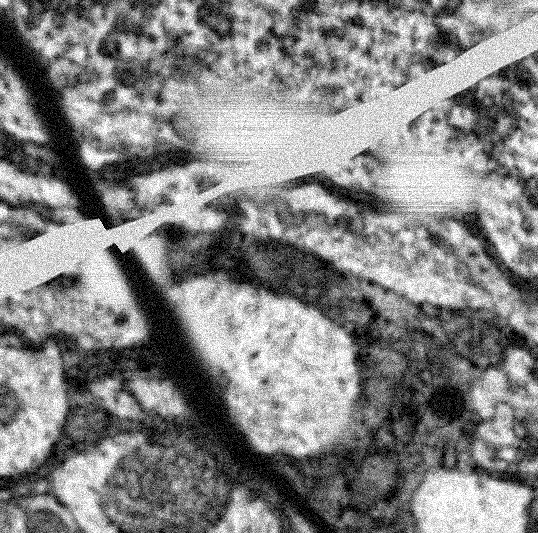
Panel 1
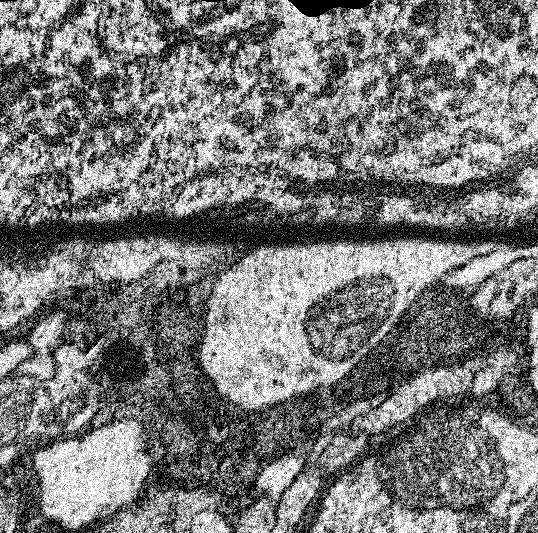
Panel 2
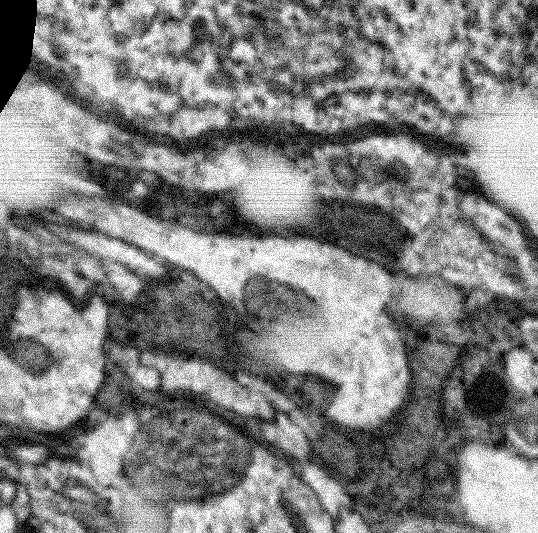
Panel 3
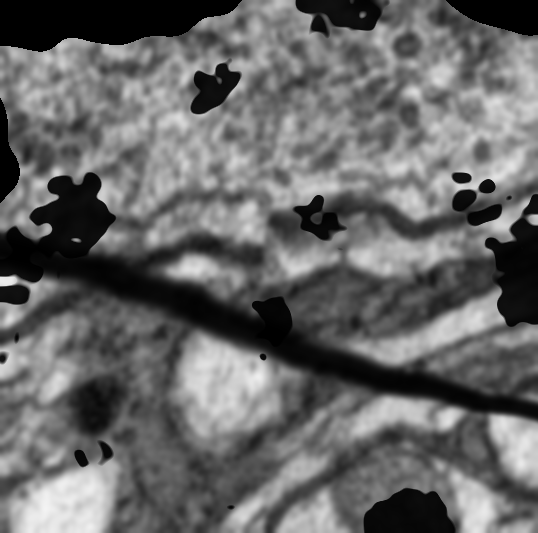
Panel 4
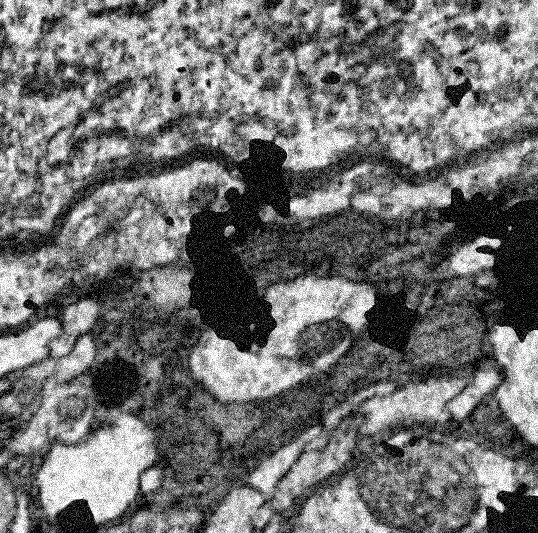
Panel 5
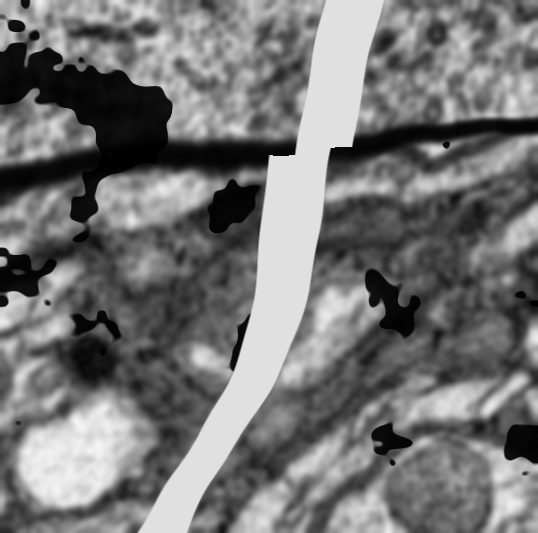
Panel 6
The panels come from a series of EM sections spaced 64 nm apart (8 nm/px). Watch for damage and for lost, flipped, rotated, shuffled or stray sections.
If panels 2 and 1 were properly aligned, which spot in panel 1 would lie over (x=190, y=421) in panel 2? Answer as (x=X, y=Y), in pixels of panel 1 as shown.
(x=364, y=458)

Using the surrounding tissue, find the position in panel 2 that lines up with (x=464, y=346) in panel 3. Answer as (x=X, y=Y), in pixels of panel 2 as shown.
(x=154, y=306)

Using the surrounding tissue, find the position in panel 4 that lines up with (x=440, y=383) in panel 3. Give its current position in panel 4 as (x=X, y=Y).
(x=133, y=397)

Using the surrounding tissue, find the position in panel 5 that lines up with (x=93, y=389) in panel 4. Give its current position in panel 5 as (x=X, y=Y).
(x=104, y=373)

